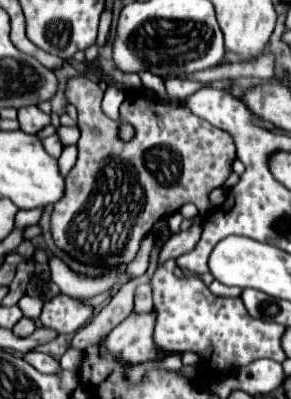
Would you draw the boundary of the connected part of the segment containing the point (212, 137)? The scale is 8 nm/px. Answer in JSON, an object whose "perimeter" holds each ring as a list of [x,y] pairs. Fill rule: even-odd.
{"perimeter":[[[72,76],[66,82],[64,94],[66,100],[78,110],[78,126],[82,136],[78,140],[78,160],[66,176],[64,198],[54,206],[50,216],[50,232],[60,250],[88,266],[106,270],[126,266],[136,258],[140,244],[152,226],[158,220],[166,220],[170,214],[178,212],[182,204],[196,204],[202,218],[210,212],[212,206],[208,202],[208,194],[210,190],[222,186],[232,172],[232,162],[236,158],[236,148],[228,132],[198,118],[186,104],[172,106],[158,104],[158,100],[142,100],[142,104],[136,100],[134,104],[126,98],[122,104],[122,120],[136,128],[136,136],[130,142],[122,142],[118,138],[118,122],[110,120],[100,108],[102,88],[96,82],[86,80],[86,76]]]}

